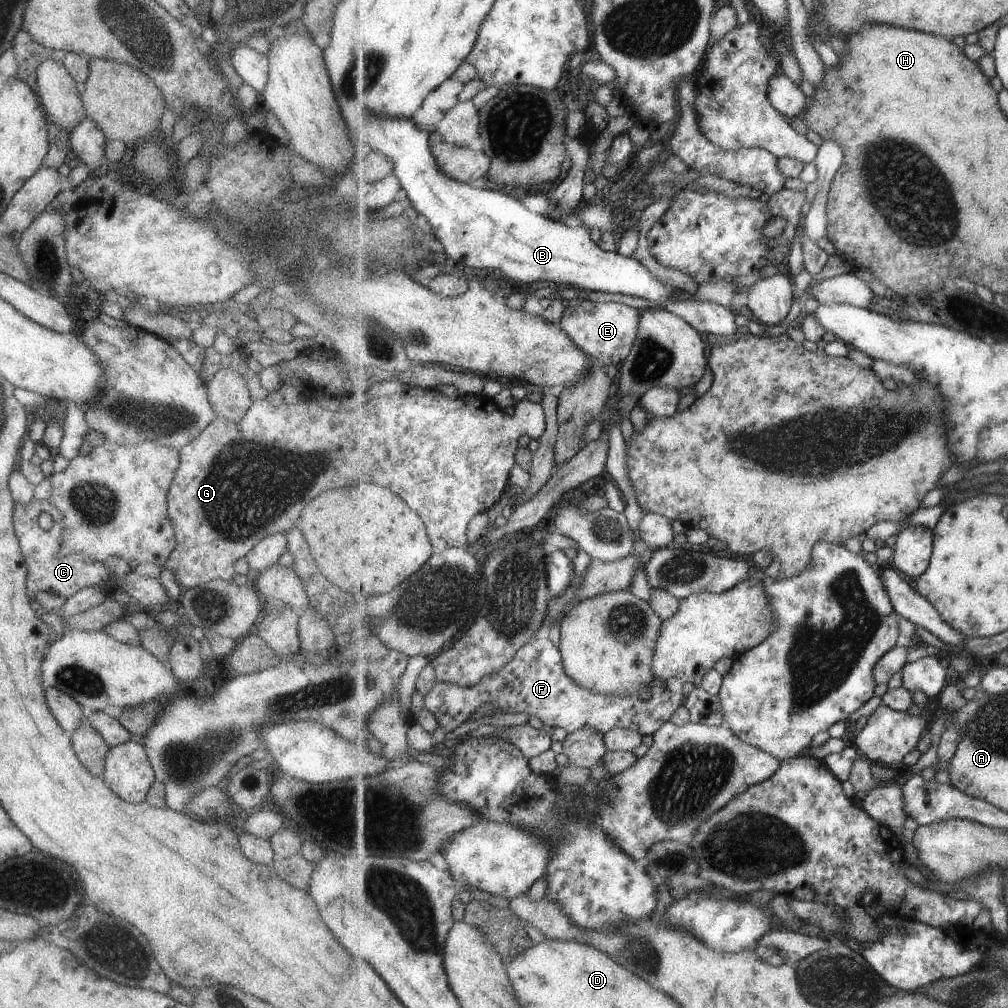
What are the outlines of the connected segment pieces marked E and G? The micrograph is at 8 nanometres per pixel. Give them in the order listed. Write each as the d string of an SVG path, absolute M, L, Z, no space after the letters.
M580 300L579 304L565 309L562 328L593 359L604 366L622 364L631 354L637 340L641 310L617 302Z
M394 387L376 390L372 393L367 402L367 408L357 408L357 410L339 410L337 404L325 404L314 399L305 399L298 403L283 402L277 406L271 405L265 398L263 400L252 400L251 406L239 422L231 422L221 417L215 417L202 431L178 449L179 464L177 472L173 475L173 480L169 485L166 496L167 514L174 530L175 546L169 553L167 560L163 562L163 567L173 574L175 582L191 588L199 586L213 579L231 581L236 574L233 570L235 560L245 556L255 544L265 536L275 533L289 532L297 526L295 518L299 518L299 512L303 504L307 504L311 498L315 498L323 490L333 490L341 488L351 482L377 482L381 486L387 486L395 490L406 499L407 504L426 522L427 530L430 534L431 544L436 550L447 550L451 547L467 547L467 526L471 518L481 512L486 512L497 504L505 490L509 486L511 470L515 468L515 452L519 448L519 439L528 436L529 439L537 439L545 432L545 410L540 403L530 402L523 398L515 403L515 412L512 415L506 414L504 409L495 404L495 400L481 394L479 396L458 395L447 397L438 389L424 389L417 387Z

